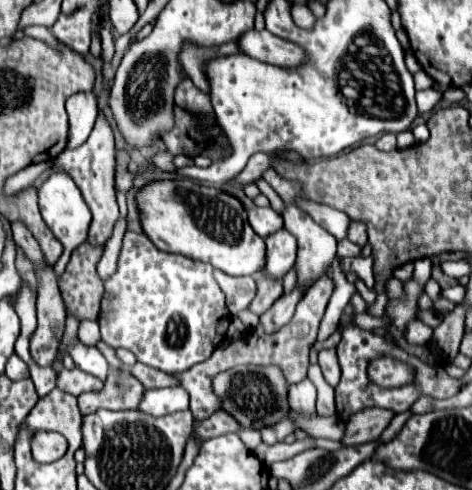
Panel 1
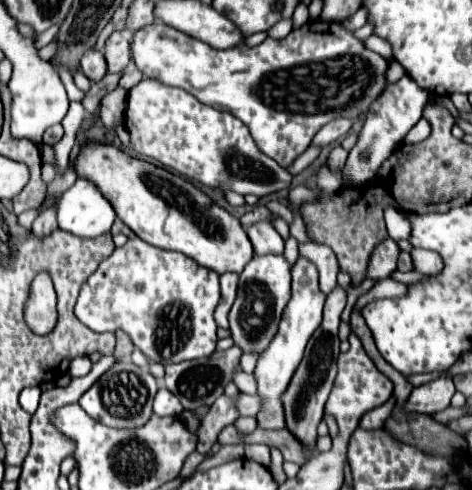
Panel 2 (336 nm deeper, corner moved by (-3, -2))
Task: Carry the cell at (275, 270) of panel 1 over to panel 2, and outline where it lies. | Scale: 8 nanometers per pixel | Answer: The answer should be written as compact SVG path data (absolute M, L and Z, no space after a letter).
M254 255L240 273L238 295L228 313L230 335L244 353L260 355L278 331L286 303L290 301L290 265L282 255Z

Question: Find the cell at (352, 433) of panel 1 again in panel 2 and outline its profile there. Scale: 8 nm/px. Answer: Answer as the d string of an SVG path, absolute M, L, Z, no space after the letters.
M450 377L430 381L426 385L412 389L412 395L406 403L406 411L426 413L426 415L438 413L450 405L452 395L454 395L454 383Z

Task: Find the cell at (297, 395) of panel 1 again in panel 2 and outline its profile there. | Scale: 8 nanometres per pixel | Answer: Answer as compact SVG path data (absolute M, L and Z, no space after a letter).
M238 417L234 427L238 429L240 435L250 435L256 429L256 419L254 417Z

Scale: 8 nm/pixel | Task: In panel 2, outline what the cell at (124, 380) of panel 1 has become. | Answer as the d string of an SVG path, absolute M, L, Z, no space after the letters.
M118 361L110 371L106 371L98 383L94 383L78 401L78 405L96 421L114 429L134 429L148 423L152 415L152 401L158 391L156 379L150 371L142 371L130 361Z

